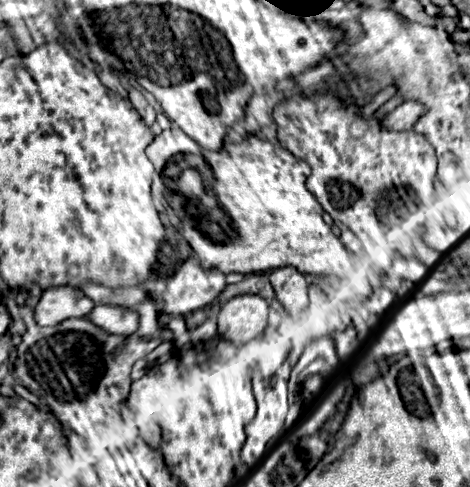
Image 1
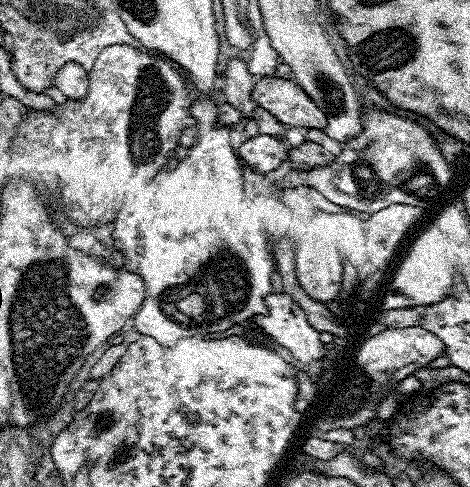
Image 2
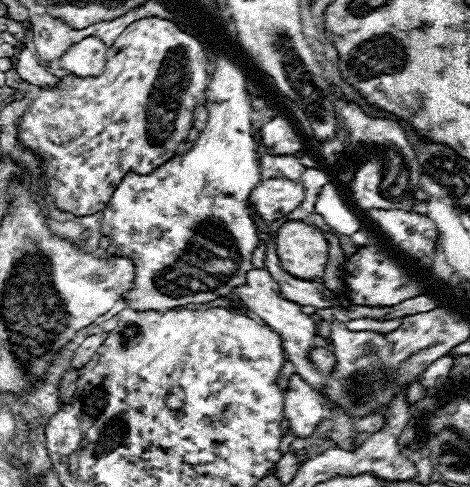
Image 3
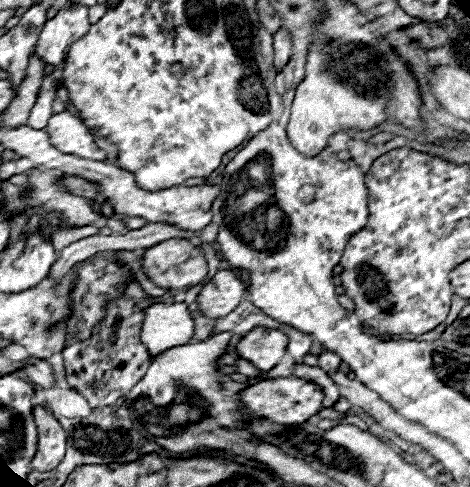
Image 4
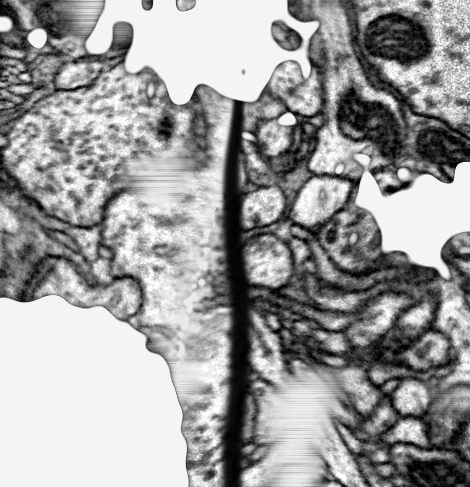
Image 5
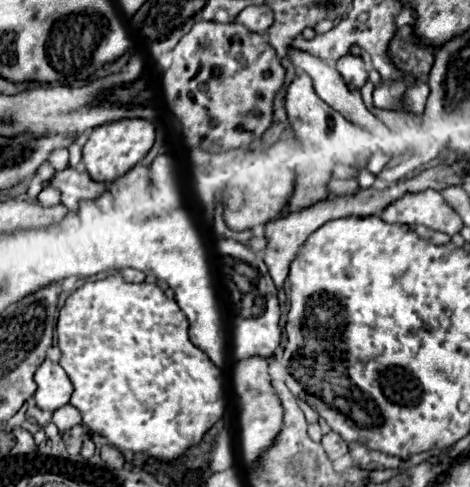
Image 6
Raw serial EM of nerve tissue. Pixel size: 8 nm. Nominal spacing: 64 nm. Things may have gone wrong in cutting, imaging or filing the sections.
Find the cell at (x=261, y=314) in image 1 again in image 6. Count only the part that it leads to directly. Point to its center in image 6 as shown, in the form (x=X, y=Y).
(x=267, y=191)

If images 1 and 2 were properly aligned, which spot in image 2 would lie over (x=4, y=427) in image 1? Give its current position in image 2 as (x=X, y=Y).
(x=418, y=442)

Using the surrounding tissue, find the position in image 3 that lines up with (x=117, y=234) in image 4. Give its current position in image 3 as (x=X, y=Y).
(x=333, y=309)

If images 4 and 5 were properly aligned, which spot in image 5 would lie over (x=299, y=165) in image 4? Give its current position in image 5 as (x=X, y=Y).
(x=149, y=279)

